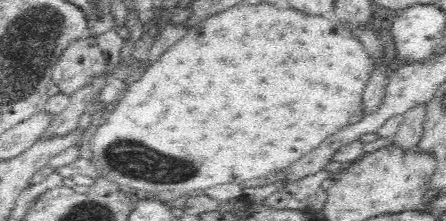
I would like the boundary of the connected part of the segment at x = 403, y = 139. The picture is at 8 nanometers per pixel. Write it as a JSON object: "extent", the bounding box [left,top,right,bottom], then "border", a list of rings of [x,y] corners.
{"extent":[393,103,426,150],"border":[[[426,103],[414,105],[403,114],[403,121],[393,139],[394,146],[405,150],[416,149],[424,133]]]}

